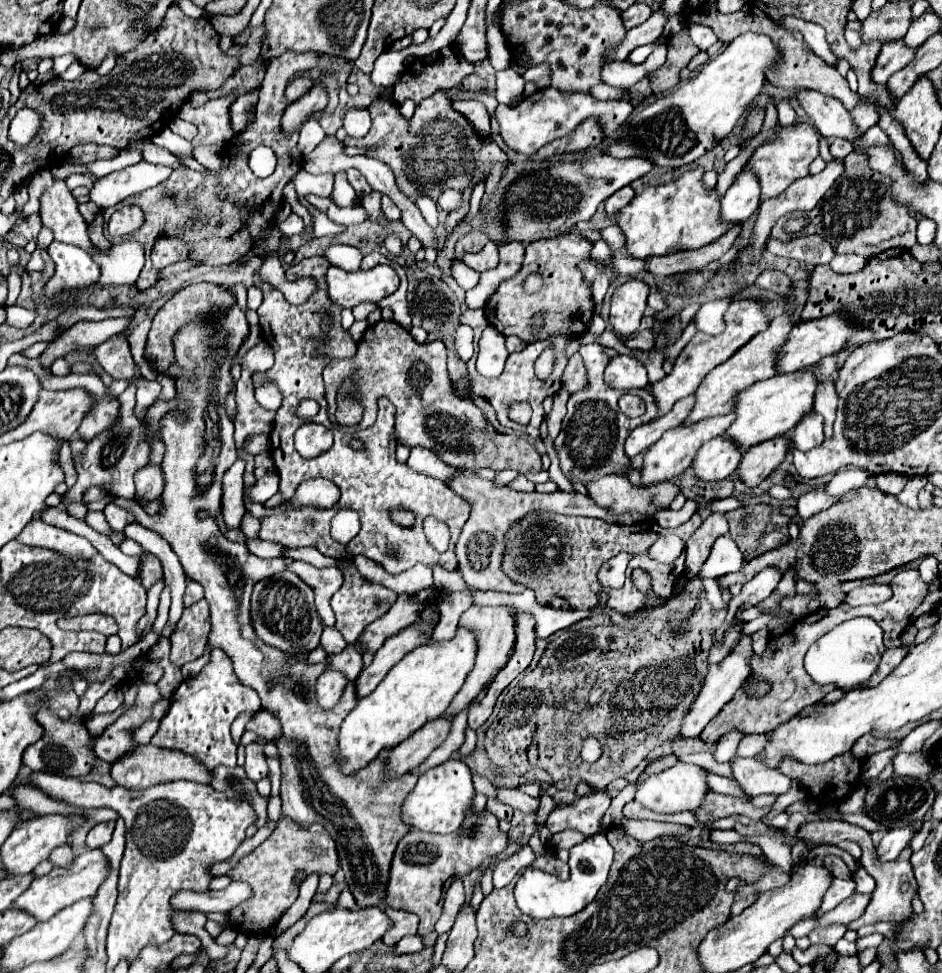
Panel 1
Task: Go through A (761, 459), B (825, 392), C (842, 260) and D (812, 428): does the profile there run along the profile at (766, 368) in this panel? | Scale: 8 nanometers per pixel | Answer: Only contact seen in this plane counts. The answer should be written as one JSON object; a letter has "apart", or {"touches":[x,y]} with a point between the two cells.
{"A":"apart","B":"apart","C":"apart","D":"apart"}

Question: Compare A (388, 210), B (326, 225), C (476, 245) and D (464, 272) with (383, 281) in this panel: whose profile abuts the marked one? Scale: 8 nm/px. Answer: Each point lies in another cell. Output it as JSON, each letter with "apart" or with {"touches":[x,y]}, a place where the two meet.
{"A":"apart","B":"apart","C":"apart","D":"apart"}

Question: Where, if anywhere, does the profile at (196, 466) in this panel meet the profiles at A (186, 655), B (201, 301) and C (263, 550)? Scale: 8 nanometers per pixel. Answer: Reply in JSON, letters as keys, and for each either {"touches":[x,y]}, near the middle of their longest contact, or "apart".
{"A":{"touches":[210,621]},"B":{"touches":[174,346]},"C":{"touches":[258,555]}}

